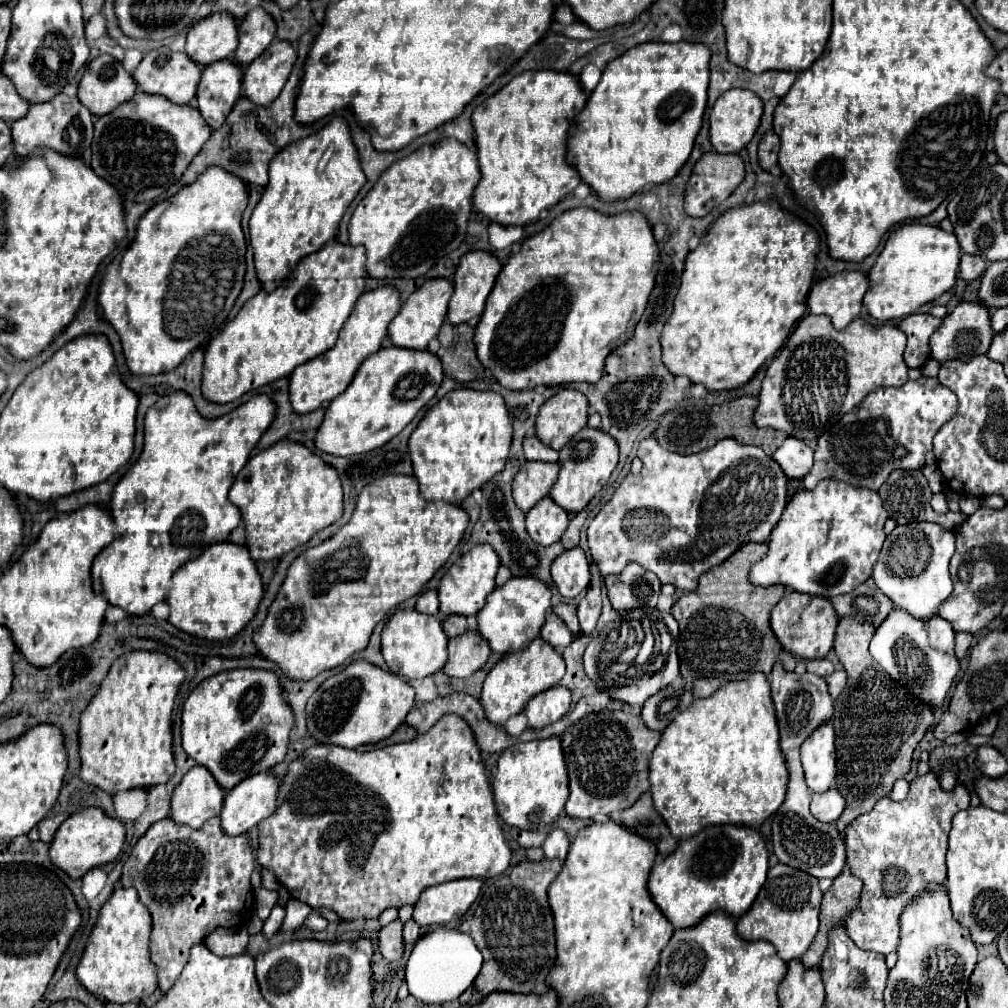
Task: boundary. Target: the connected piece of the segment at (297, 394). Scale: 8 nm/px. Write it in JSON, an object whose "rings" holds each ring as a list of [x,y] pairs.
{"rings":[[[381,285],[377,289],[365,291],[359,297],[349,321],[343,325],[335,347],[311,361],[299,365],[291,373],[289,399],[291,399],[293,409],[297,413],[311,413],[319,407],[325,407],[331,399],[335,399],[339,393],[343,393],[347,389],[347,385],[351,383],[351,379],[355,377],[359,365],[381,347],[383,339],[387,339],[387,327],[397,317],[399,311],[401,311],[401,297],[393,285]]]}

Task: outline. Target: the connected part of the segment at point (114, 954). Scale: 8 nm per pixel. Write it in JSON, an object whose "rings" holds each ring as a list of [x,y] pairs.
{"rings":[[[117,887],[111,899],[101,907],[99,919],[89,935],[83,957],[77,965],[79,983],[93,995],[113,1003],[145,999],[157,989],[157,965],[149,953],[151,913],[139,901],[135,889]]]}

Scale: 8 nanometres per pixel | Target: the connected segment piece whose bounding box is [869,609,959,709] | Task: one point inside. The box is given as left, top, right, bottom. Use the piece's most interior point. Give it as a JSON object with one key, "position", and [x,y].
{"position":[936,638]}

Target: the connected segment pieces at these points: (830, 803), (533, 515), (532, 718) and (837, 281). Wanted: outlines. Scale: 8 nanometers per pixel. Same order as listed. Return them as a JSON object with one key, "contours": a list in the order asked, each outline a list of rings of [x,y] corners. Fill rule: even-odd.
{"contours":[[[[827,789],[825,793],[815,793],[811,801],[811,813],[825,823],[835,823],[845,809],[843,795],[837,789]]],[[[543,497],[527,513],[527,531],[539,545],[551,545],[563,537],[569,525],[569,513],[563,511],[551,497]]],[[[555,685],[539,695],[535,695],[527,707],[525,707],[525,715],[527,715],[527,725],[531,729],[541,729],[545,725],[555,723],[557,719],[561,719],[571,707],[571,691],[563,689],[563,685]]],[[[843,271],[821,279],[809,293],[809,313],[829,315],[833,327],[843,329],[861,313],[869,287],[869,277],[861,271]]]]}

